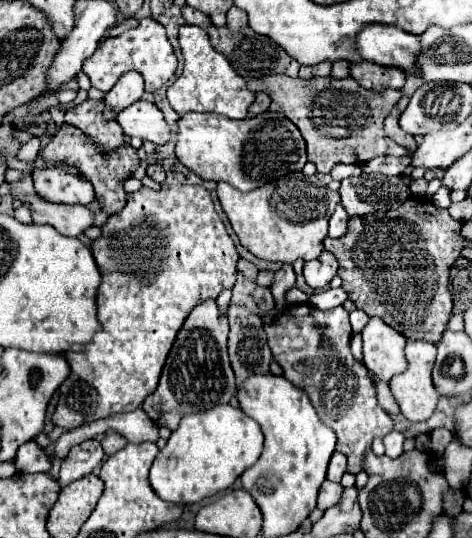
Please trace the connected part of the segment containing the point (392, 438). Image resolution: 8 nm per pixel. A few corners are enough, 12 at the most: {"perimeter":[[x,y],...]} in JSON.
{"perimeter":[[392,430],[384,436],[386,456],[398,458],[404,452],[404,434]]}

